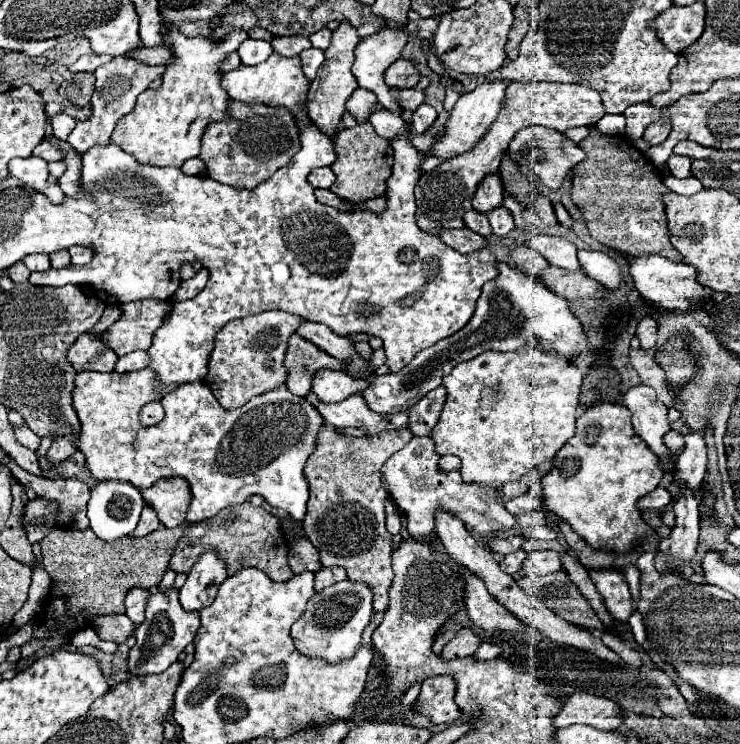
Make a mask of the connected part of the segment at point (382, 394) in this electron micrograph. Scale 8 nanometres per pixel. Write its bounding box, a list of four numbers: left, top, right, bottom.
[363,263,591,415]

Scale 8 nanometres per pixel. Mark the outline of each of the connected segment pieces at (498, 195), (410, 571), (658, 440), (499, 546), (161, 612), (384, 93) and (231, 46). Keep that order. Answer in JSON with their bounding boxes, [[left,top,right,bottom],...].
[[473,173,503,213],[373,539,465,701],[623,385,675,461],[487,535,525,557],[129,587,199,675],[353,25,409,107],[111,27,247,167]]

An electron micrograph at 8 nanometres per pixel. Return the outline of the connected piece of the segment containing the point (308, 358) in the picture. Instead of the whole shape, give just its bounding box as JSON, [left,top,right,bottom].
[283,335,349,397]

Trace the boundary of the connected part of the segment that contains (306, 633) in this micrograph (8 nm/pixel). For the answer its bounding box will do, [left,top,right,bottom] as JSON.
[291,581,373,663]

